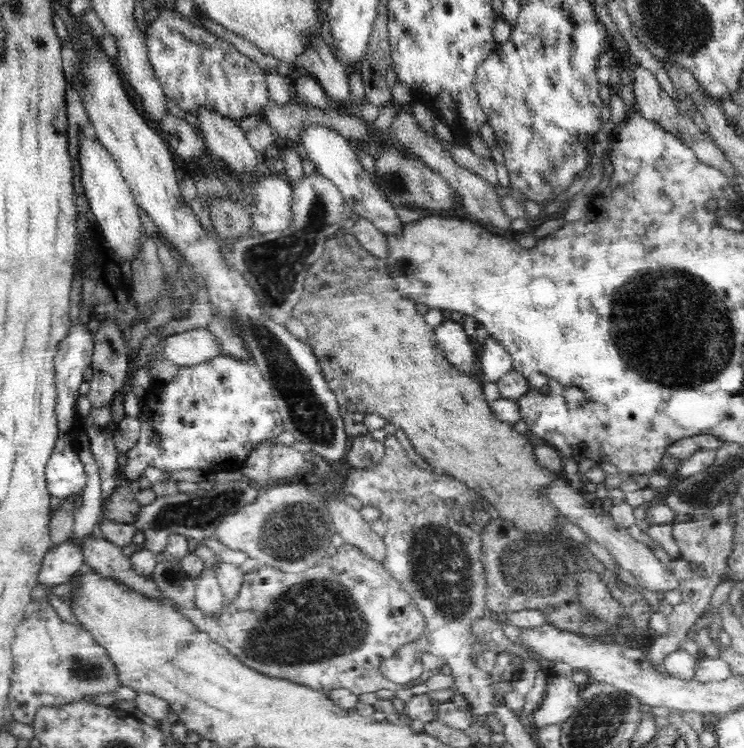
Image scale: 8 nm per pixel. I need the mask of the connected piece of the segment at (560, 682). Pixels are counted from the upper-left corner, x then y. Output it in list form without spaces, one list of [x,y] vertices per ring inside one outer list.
[[[555,674],[545,685],[543,701],[533,712],[534,727],[563,723],[578,708],[581,689],[573,677]]]

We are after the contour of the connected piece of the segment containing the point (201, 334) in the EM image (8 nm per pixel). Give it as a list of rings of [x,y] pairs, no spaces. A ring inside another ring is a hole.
[[[194,328],[166,338],[159,360],[170,360],[179,367],[198,364],[223,355],[219,341],[207,328]]]

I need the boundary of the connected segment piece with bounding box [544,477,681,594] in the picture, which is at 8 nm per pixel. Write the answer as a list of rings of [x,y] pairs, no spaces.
[[[556,478],[552,484],[548,484],[546,490],[548,501],[558,509],[558,513],[566,516],[568,520],[576,523],[590,538],[601,544],[614,557],[617,564],[624,571],[630,571],[638,584],[642,587],[663,594],[664,590],[676,590],[679,588],[678,579],[671,573],[671,564],[662,564],[653,552],[644,543],[636,541],[627,531],[620,528],[612,519],[609,511],[604,511],[601,508],[594,508],[592,502],[588,502],[582,497],[582,494],[575,488],[570,486],[570,483],[563,478]]]

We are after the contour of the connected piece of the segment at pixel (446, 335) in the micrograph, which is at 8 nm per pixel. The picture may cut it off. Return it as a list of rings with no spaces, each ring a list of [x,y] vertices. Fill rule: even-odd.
[[[442,320],[442,324],[433,329],[434,341],[437,347],[443,351],[446,361],[462,371],[472,373],[476,371],[474,360],[477,357],[477,346],[474,339],[469,338],[464,327],[454,320]]]

